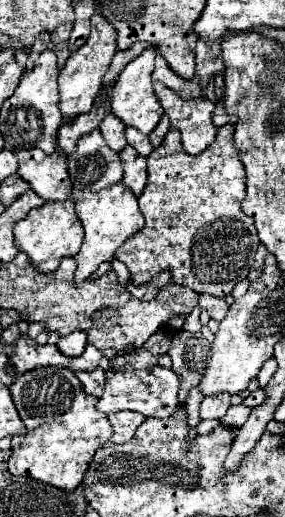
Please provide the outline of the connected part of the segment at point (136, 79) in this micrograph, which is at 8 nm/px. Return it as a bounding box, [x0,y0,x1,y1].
[108,49,162,135]

